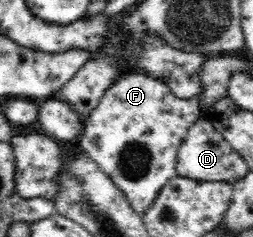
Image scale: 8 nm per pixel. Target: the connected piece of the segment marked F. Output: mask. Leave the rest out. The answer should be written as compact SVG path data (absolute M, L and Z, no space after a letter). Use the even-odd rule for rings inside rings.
M127 72L105 91L99 106L83 118L84 128L75 144L97 162L141 217L159 191L178 176L178 150L190 126L199 119L200 110L199 96L179 98L165 82Z

